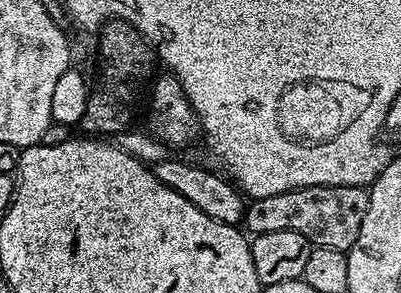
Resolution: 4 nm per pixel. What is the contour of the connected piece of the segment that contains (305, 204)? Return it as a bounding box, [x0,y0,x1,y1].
[244,186,369,253]

